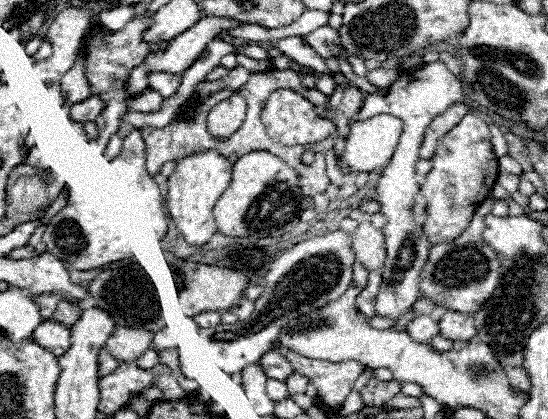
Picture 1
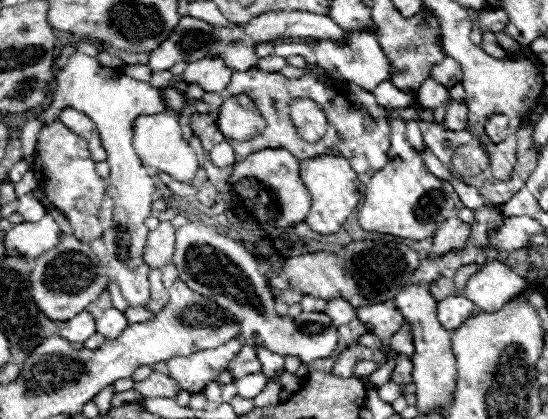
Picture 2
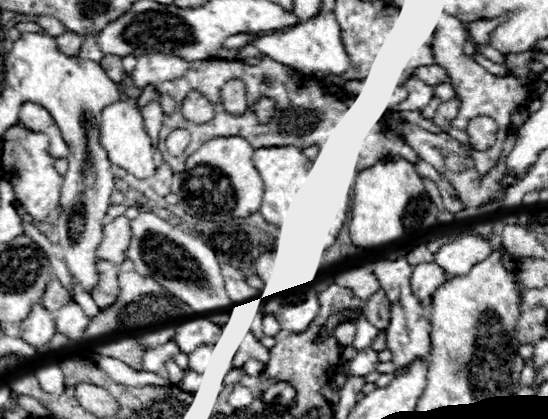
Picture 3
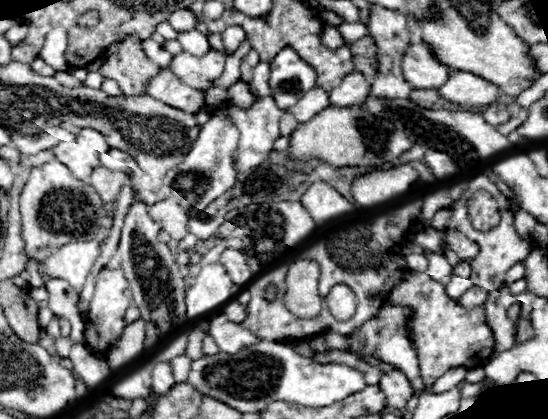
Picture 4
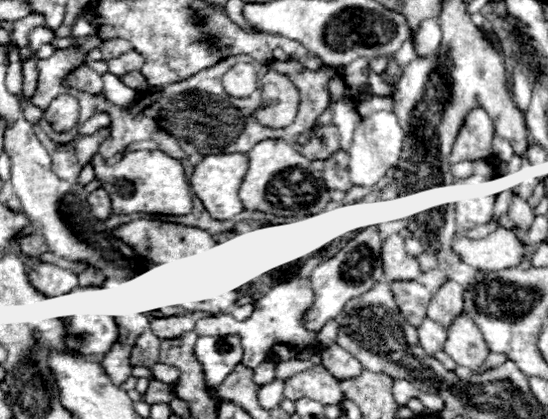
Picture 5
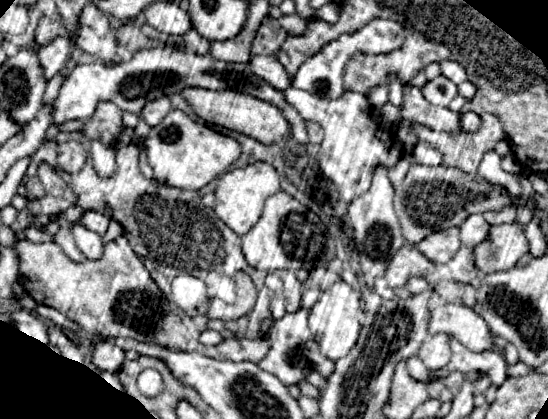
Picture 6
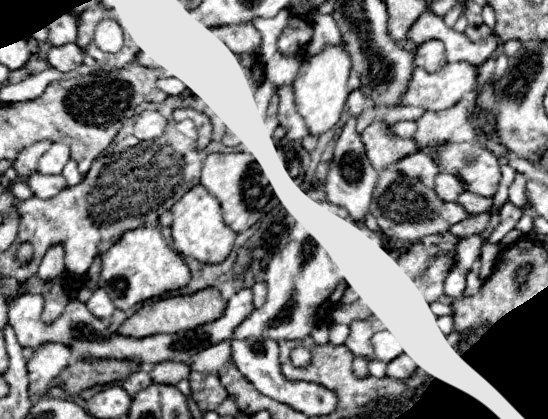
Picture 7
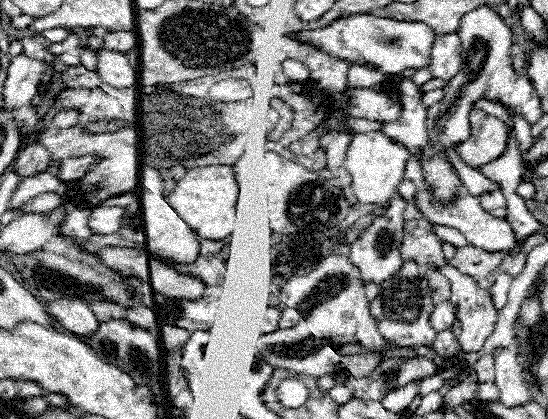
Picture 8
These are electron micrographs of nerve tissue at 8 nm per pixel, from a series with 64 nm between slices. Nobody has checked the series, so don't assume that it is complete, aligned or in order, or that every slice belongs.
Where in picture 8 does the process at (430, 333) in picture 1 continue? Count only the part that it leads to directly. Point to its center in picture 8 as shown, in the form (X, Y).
(443, 316)

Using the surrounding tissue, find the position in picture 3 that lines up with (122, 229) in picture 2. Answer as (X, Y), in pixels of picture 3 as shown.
(77, 223)

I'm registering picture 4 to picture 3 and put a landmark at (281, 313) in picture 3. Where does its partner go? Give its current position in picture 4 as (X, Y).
(271, 80)

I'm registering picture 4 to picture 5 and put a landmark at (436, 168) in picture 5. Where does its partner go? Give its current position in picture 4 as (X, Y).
(149, 306)

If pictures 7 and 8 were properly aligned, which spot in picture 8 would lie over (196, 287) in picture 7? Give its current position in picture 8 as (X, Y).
(195, 266)

